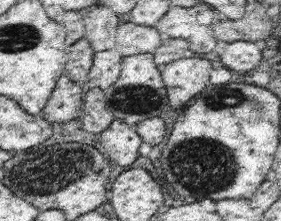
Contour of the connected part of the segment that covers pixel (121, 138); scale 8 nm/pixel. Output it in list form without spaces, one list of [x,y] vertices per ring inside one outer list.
[[[114,119],[96,139],[103,154],[119,166],[133,164],[140,155],[143,144],[135,125],[119,119]]]

